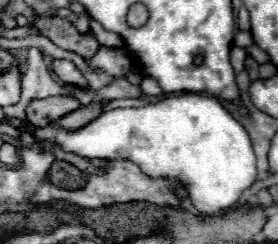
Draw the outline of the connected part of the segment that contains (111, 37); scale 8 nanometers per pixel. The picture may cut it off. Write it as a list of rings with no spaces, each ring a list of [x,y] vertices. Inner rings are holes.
[[[90,18],[90,32],[96,36],[96,40],[102,46],[120,46],[120,36],[116,32],[106,30],[100,22],[96,22],[94,18]]]

